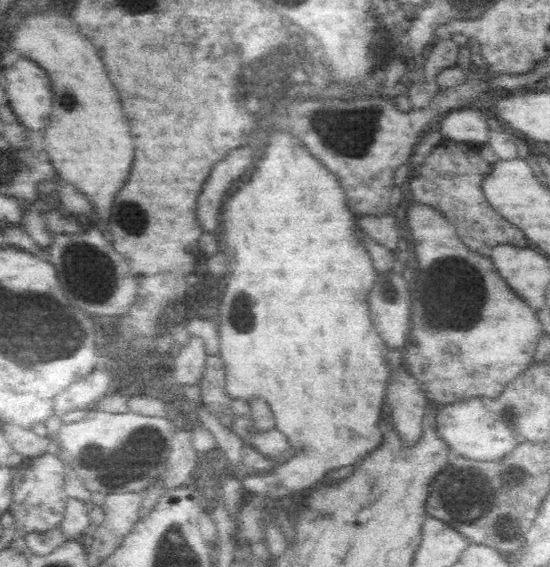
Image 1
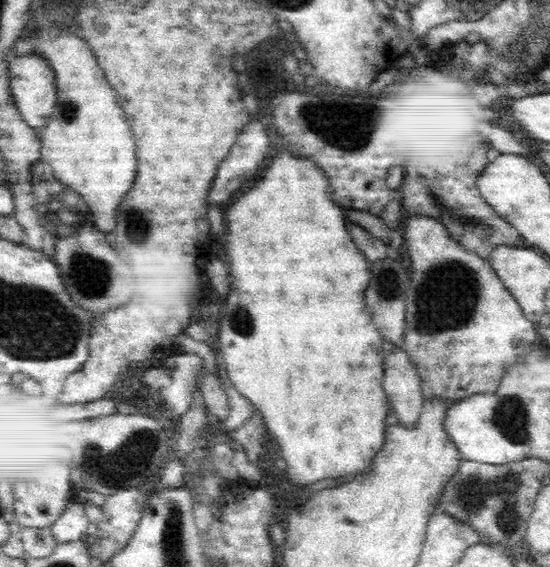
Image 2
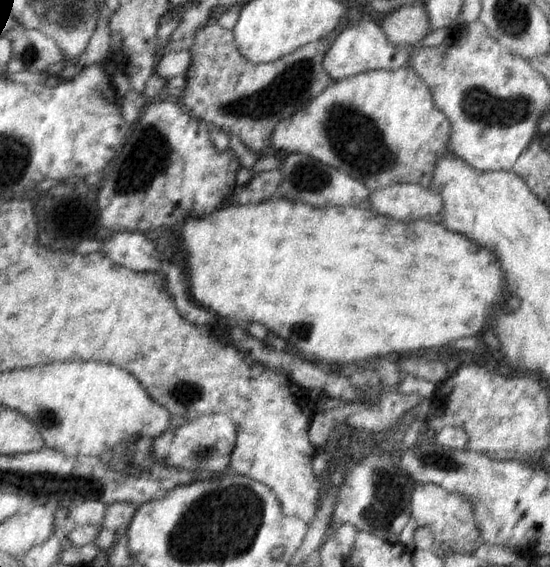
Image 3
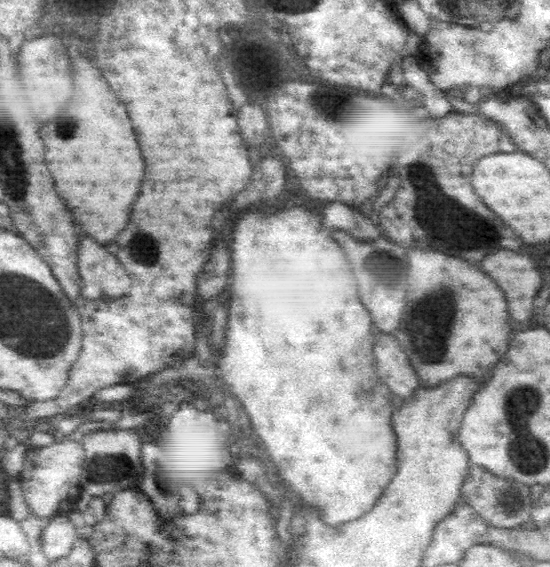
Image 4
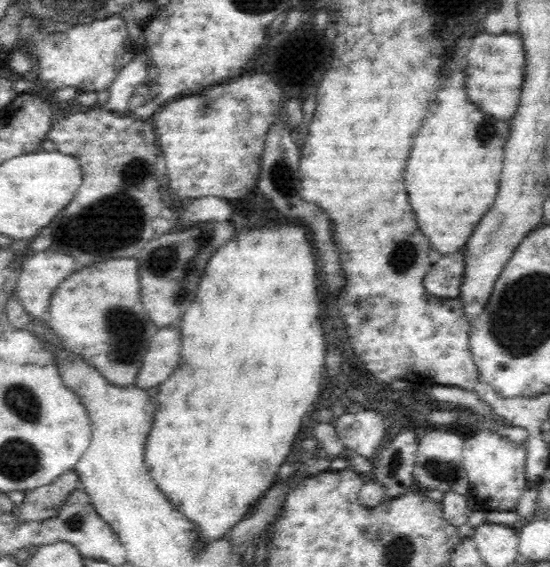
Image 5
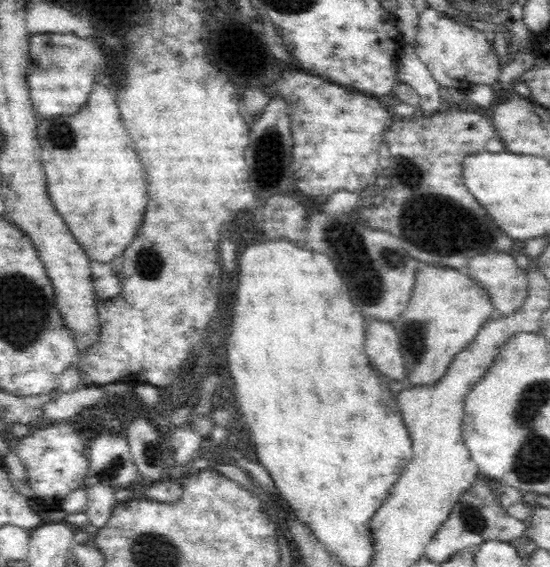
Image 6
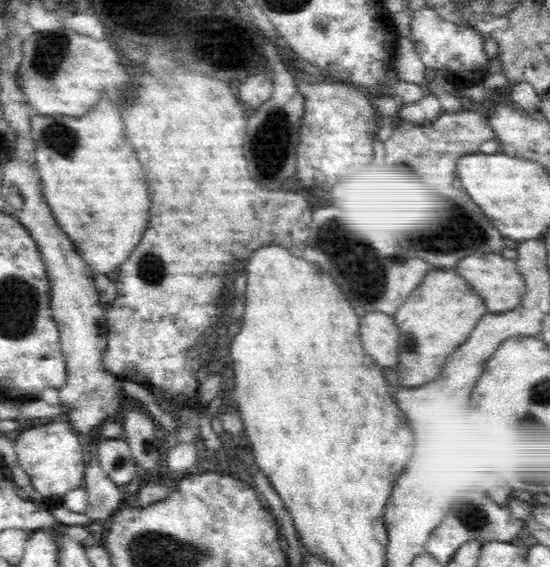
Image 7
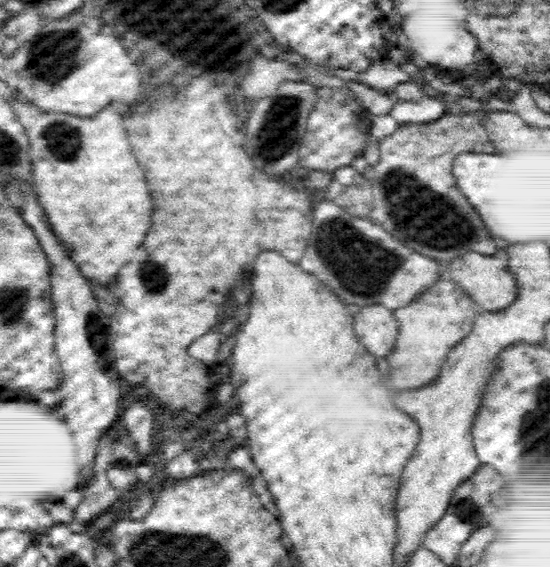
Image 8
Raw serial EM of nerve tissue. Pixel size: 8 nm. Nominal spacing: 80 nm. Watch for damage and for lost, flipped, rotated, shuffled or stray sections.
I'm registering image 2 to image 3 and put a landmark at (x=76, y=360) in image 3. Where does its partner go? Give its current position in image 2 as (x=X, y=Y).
(x=131, y=126)

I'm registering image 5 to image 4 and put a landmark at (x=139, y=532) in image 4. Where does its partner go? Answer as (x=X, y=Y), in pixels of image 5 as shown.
(x=410, y=532)

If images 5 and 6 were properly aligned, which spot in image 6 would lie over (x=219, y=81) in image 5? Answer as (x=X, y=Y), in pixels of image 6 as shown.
(x=330, y=81)

